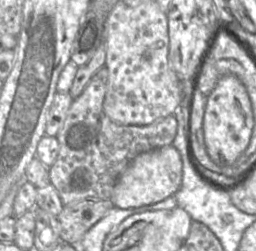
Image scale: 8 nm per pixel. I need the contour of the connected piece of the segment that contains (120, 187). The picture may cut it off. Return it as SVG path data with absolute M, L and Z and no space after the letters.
M171 144L135 157L118 178L110 200L114 207L127 209L154 204L174 195L182 183L182 159Z

